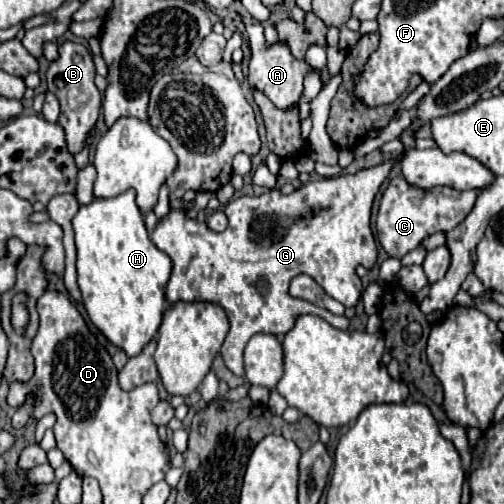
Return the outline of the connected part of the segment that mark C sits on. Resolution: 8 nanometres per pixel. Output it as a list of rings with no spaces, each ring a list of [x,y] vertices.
[[[396,176],[386,188],[380,202],[378,220],[376,220],[378,240],[388,256],[402,258],[434,232],[450,232],[452,228],[456,228],[474,208],[476,196],[478,196],[478,190],[460,192],[448,186],[436,186],[436,188],[424,190],[408,184],[404,176]]]

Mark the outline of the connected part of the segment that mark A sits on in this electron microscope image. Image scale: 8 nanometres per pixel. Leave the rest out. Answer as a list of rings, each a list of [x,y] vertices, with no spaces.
[[[248,24],[246,26],[246,34],[248,34],[248,42],[252,48],[252,58],[248,64],[248,84],[260,92],[264,92],[278,108],[292,108],[298,104],[300,100],[300,92],[302,92],[302,80],[304,74],[308,72],[306,62],[296,60],[286,44],[274,44],[274,46],[266,46],[264,44],[264,28],[262,24]]]

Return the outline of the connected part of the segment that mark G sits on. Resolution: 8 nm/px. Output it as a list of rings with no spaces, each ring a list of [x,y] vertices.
[[[386,160],[356,174],[320,178],[300,186],[290,196],[270,190],[260,198],[230,200],[224,206],[228,216],[228,228],[224,232],[212,232],[196,218],[186,220],[188,210],[172,208],[150,234],[156,248],[172,260],[166,302],[206,300],[226,310],[230,328],[220,354],[236,376],[244,376],[244,344],[258,332],[284,336],[292,330],[296,318],[304,314],[320,316],[334,328],[347,330],[349,320],[344,315],[334,315],[308,300],[292,298],[288,292],[290,280],[298,274],[308,274],[328,296],[346,308],[356,306],[362,294],[356,266],[372,270],[378,258],[370,228],[372,202],[394,162]]]

